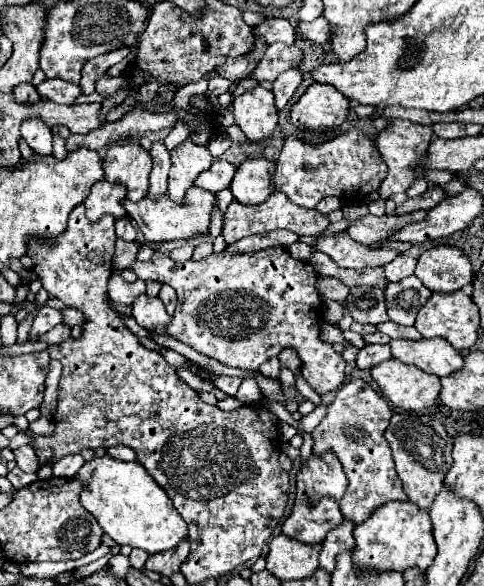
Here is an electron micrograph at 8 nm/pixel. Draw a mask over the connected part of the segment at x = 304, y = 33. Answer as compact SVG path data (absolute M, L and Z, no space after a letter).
M318 17L312 23L300 23L298 25L298 35L302 39L310 39L314 43L324 45L324 43L328 43L328 35L330 35L328 21L324 17Z

